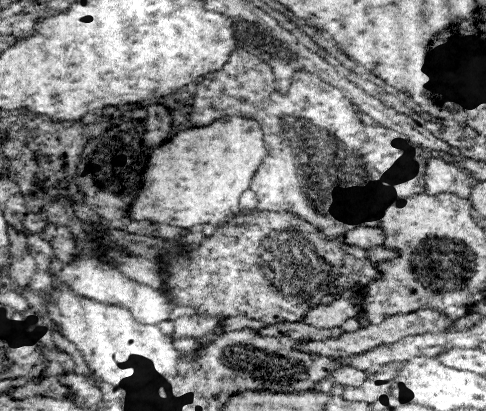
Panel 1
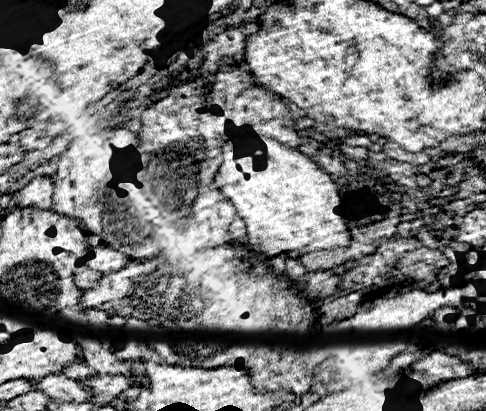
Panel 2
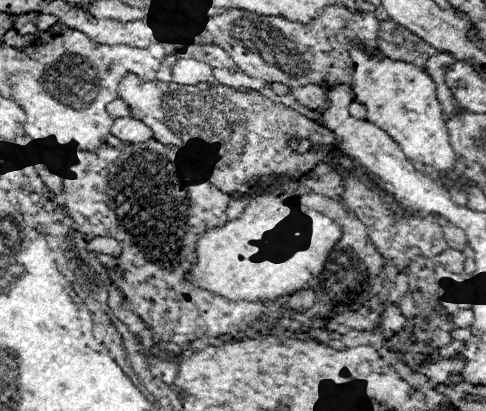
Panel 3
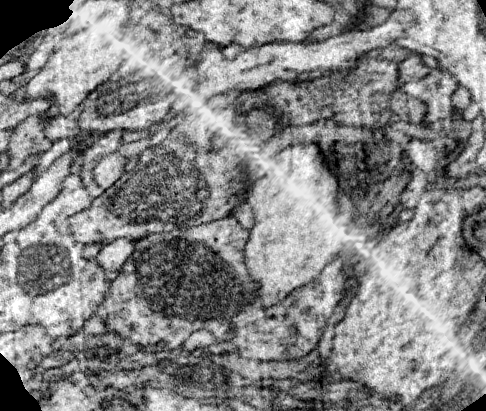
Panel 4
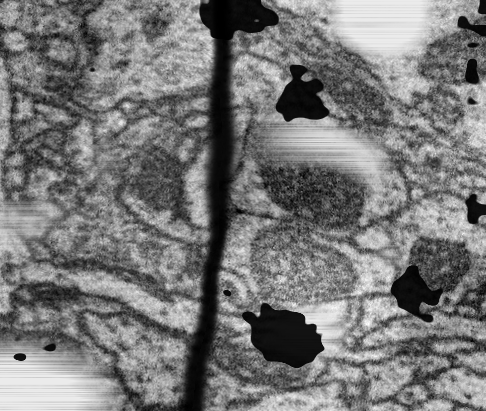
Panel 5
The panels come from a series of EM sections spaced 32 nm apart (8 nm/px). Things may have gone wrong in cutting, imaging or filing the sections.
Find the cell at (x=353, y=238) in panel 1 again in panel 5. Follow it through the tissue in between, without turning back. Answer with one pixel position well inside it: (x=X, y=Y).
(x=375, y=239)

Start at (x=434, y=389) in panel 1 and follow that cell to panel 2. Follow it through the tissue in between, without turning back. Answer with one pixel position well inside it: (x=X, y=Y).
(x=26, y=357)

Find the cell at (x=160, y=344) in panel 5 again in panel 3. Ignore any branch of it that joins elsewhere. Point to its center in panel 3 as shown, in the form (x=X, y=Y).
(x=400, y=97)

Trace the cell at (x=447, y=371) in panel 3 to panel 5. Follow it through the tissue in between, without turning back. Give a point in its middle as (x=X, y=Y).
(x=25, y=102)

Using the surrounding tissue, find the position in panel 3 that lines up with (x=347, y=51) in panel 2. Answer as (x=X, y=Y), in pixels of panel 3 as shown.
(x=279, y=405)

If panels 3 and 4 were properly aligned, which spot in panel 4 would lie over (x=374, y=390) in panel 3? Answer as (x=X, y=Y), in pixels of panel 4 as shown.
(x=463, y=212)

